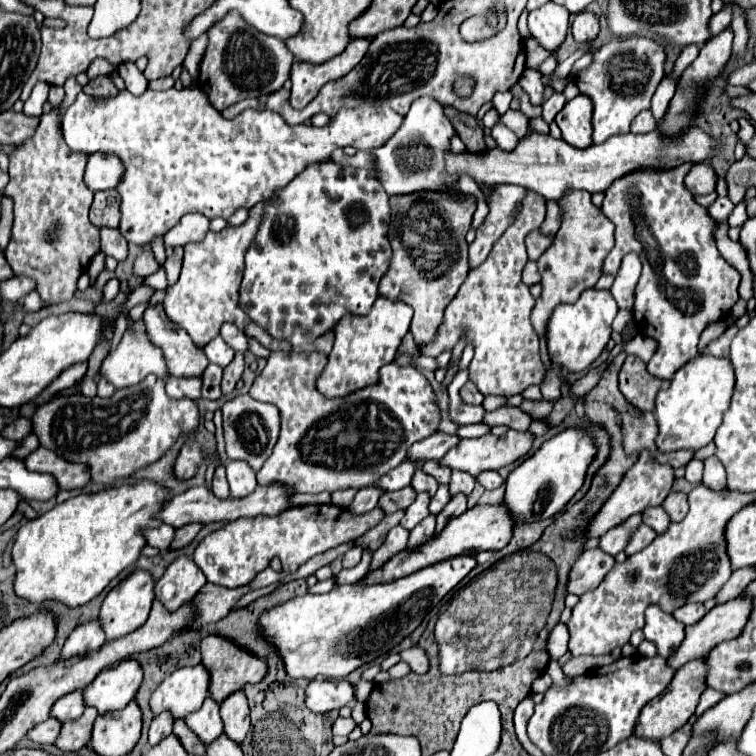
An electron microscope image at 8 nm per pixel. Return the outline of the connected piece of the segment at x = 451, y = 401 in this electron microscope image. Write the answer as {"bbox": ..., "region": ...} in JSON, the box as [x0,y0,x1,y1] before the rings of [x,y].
{"bbox":[448,368,484,426],"region":[[[466,368],[456,374],[448,387],[448,416],[456,426],[476,424],[484,418],[482,406],[468,406],[468,404],[461,402],[459,391],[468,380],[469,372]]]}

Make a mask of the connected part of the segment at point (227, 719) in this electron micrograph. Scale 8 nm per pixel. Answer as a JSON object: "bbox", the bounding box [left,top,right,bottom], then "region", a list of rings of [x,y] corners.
{"bbox":[220,690,250,744],"region":[[[242,690],[238,694],[230,694],[230,698],[222,702],[220,718],[224,722],[224,734],[240,744],[250,730],[250,710]]]}

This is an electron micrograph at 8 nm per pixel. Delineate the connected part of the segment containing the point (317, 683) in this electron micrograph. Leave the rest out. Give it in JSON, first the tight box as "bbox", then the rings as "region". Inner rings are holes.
{"bbox":[304,678,354,714],"region":[[[318,678],[306,686],[304,696],[306,696],[306,706],[312,712],[324,714],[350,704],[354,700],[354,688],[346,680],[330,682],[330,680]]]}

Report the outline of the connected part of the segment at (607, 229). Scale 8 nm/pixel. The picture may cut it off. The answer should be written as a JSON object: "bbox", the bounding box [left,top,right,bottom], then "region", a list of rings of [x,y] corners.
{"bbox":[532,194,614,338],"region":[[[566,194],[566,198],[560,200],[560,206],[564,210],[562,228],[556,234],[554,246],[550,246],[550,250],[546,250],[538,260],[538,270],[542,274],[542,296],[536,300],[532,310],[532,324],[540,338],[544,338],[546,322],[558,304],[576,302],[584,290],[598,282],[602,262],[614,246],[614,224],[590,202],[590,194]]]}

